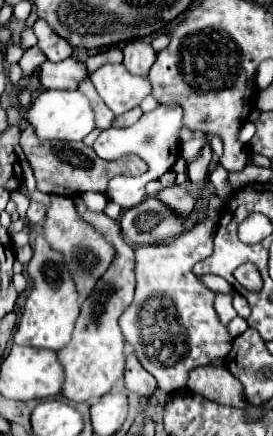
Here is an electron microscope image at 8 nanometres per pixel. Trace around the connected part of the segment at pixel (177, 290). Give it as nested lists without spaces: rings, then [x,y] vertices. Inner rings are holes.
[[[220,197],[210,199],[210,209],[208,209],[208,219],[206,223],[198,223],[190,231],[182,233],[178,239],[170,243],[158,243],[158,245],[142,245],[136,247],[136,297],[132,305],[128,307],[126,313],[120,317],[120,329],[124,333],[124,339],[134,345],[136,355],[140,363],[144,365],[146,371],[150,371],[156,381],[158,389],[164,393],[174,393],[178,389],[186,387],[188,381],[188,371],[198,367],[198,365],[208,365],[216,357],[226,357],[232,349],[232,337],[230,333],[222,327],[222,323],[216,317],[214,311],[214,297],[216,293],[208,289],[192,271],[192,267],[212,255],[212,241],[216,233],[216,223],[218,223],[218,211],[222,207]]]

